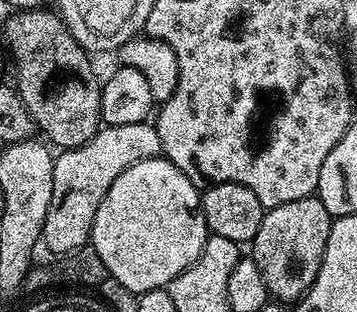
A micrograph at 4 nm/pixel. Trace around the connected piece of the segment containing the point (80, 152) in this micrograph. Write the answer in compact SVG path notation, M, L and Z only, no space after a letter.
M150 121L137 124L104 125L88 143L81 147L64 149L54 155L53 200L49 200L49 212L45 212L42 245L47 245L55 256L72 254L90 243L93 220L105 192L113 188L113 180L142 158L162 155L161 136Z

